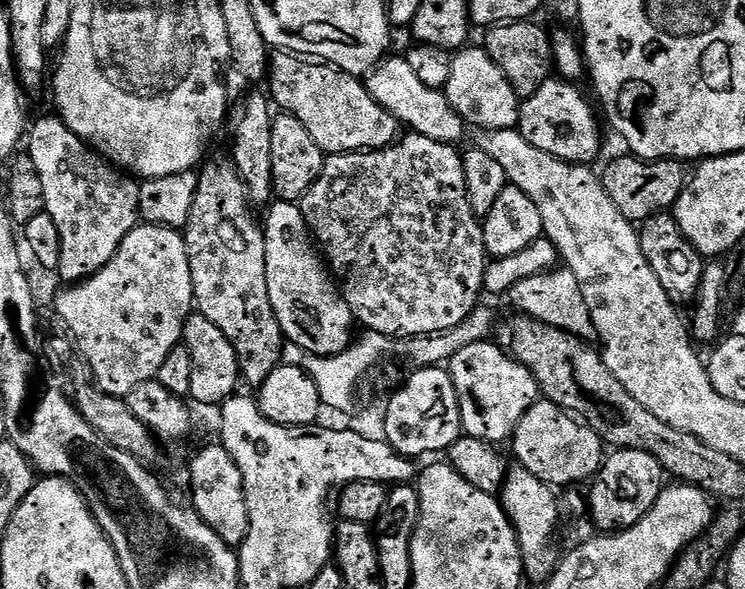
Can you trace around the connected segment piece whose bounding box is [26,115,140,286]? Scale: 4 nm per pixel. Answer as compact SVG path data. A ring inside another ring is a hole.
M52 116L42 117L33 128L31 125L26 136L26 154L34 162L38 178L42 178L44 211L54 218L54 226L58 226L62 238L58 275L65 285L71 286L102 270L114 258L126 234L136 227L140 184L93 151L63 120Z

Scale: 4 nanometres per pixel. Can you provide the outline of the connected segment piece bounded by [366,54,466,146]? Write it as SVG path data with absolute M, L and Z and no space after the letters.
M389 55L380 61L378 67L367 77L368 93L382 105L387 112L405 129L418 132L436 142L459 145L463 138L466 125L464 120L450 106L447 95L441 89L426 86L426 82L418 79L418 74L410 67L410 62L403 56Z

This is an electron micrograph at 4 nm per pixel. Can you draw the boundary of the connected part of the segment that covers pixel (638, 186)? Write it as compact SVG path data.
M623 154L605 172L602 172L604 188L614 198L614 204L626 219L633 222L642 222L647 216L655 212L667 212L675 209L678 198L682 194L684 185L690 179L690 172L681 161L642 160L638 156Z

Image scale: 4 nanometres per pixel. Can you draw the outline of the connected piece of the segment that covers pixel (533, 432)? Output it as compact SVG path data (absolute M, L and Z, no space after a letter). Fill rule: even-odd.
M543 398L530 406L526 414L522 414L522 422L518 422L512 434L510 447L519 467L530 470L557 490L563 490L567 484L591 481L604 465L606 455L604 441L590 425L565 408L560 408L554 401Z

